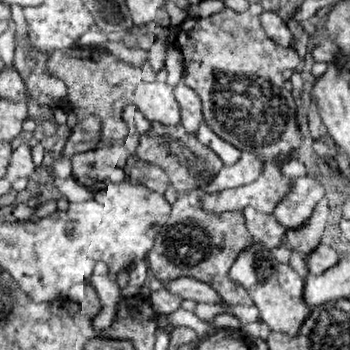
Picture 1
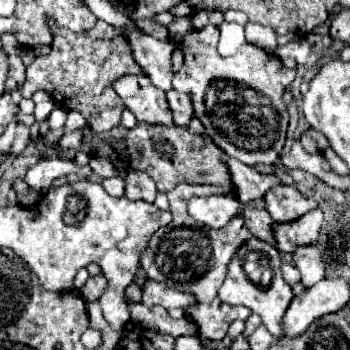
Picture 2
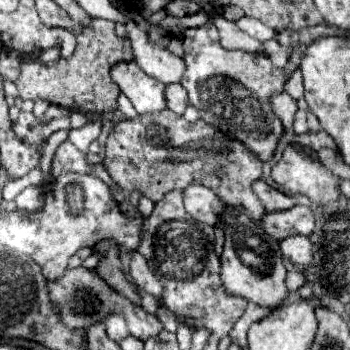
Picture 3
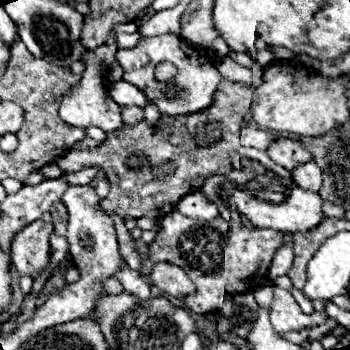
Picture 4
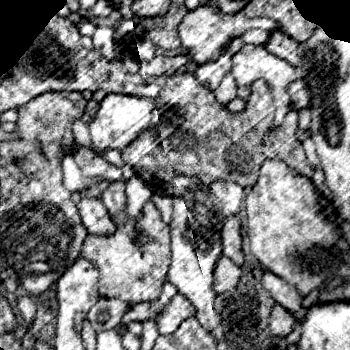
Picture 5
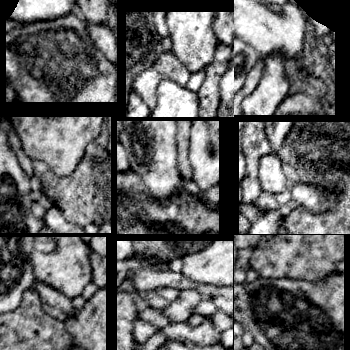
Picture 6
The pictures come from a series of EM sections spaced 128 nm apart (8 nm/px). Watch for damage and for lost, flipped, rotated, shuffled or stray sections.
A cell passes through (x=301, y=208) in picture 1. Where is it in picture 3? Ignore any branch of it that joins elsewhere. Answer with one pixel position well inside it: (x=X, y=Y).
(x=273, y=200)

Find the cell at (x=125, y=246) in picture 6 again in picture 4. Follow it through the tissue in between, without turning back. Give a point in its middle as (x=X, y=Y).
(x=125, y=94)

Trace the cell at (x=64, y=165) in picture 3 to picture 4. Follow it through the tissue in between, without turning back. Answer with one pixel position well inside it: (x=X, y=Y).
(x=59, y=211)

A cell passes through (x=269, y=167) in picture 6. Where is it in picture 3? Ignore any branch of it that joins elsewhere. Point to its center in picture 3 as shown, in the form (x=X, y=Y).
(x=139, y=271)

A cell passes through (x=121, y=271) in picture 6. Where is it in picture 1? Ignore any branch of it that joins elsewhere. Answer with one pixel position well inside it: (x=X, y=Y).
(x=188, y=103)

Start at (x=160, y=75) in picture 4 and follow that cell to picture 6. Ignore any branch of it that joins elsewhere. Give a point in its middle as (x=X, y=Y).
(x=99, y=189)

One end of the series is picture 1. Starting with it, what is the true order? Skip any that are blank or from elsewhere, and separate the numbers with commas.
1, 2, 3, 4, 5, 6

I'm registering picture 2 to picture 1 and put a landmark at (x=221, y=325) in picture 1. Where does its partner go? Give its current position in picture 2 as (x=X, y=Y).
(x=219, y=337)

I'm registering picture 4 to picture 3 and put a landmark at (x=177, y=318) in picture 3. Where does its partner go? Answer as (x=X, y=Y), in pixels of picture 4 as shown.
(x=240, y=291)

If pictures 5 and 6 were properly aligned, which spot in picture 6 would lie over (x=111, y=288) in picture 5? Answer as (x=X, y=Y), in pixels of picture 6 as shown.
(x=237, y=79)

